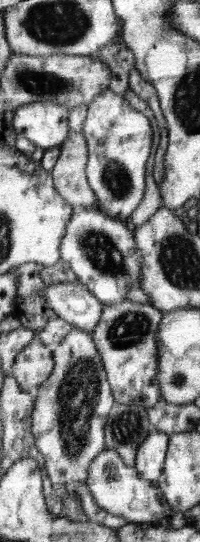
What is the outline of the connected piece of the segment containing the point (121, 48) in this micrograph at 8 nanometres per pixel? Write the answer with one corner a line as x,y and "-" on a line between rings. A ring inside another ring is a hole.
124,43
106,45
97,55
103,63
112,70
110,89
123,95
131,88
129,85
130,72
136,67
134,51

